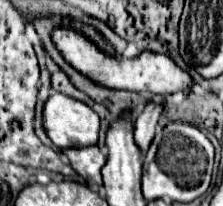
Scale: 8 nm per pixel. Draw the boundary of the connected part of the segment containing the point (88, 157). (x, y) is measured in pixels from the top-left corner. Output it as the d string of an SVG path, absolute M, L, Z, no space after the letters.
M88 145L88 147L80 147L80 149L68 147L68 149L62 149L62 153L68 157L70 167L78 175L82 175L90 183L102 185L100 169L106 163L106 157L100 153L100 149L96 145Z

